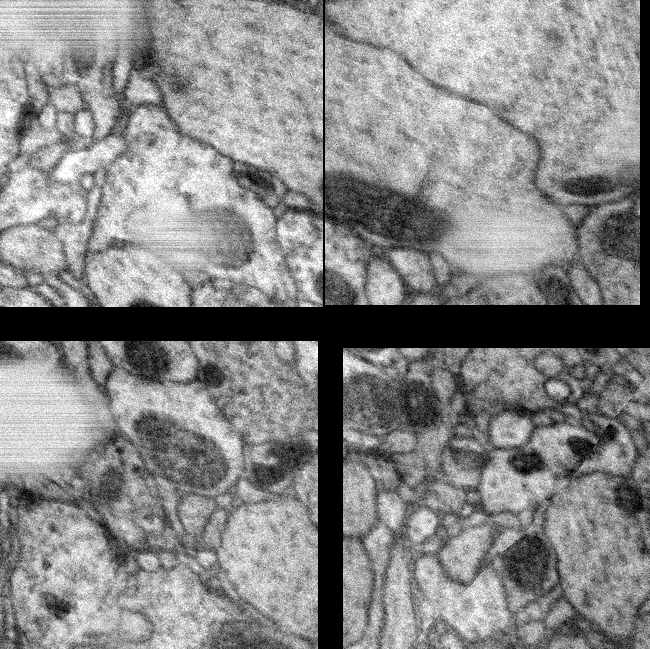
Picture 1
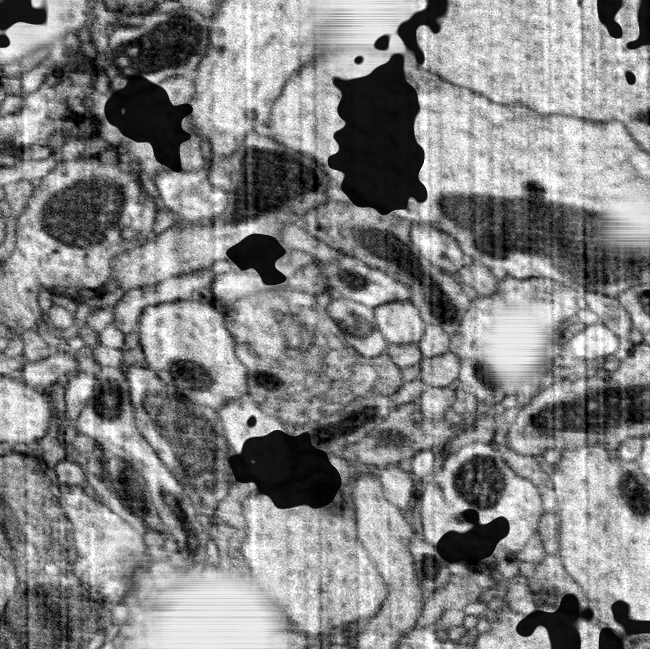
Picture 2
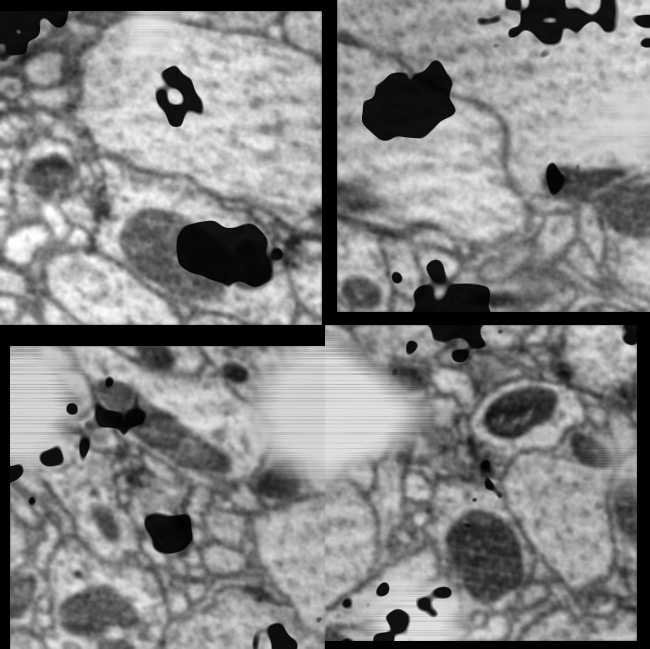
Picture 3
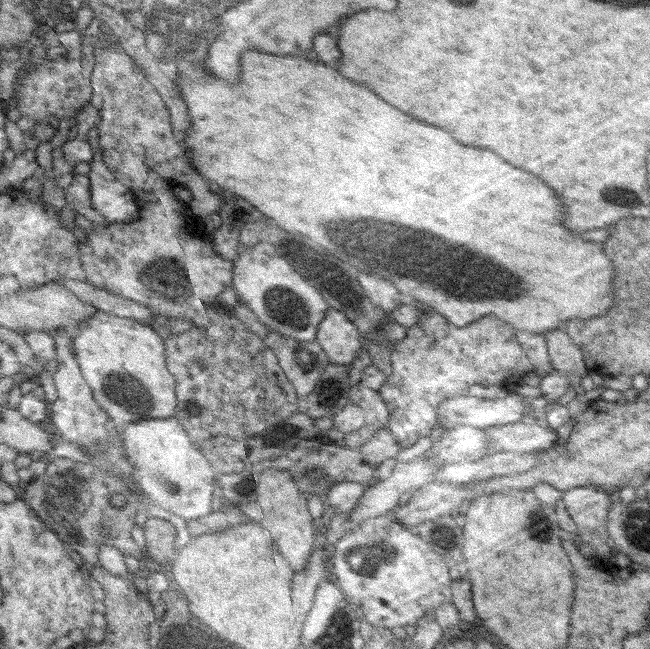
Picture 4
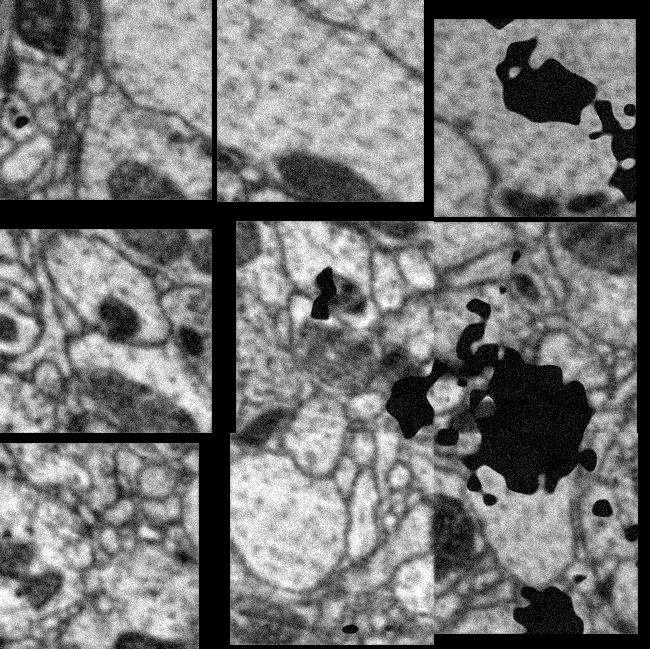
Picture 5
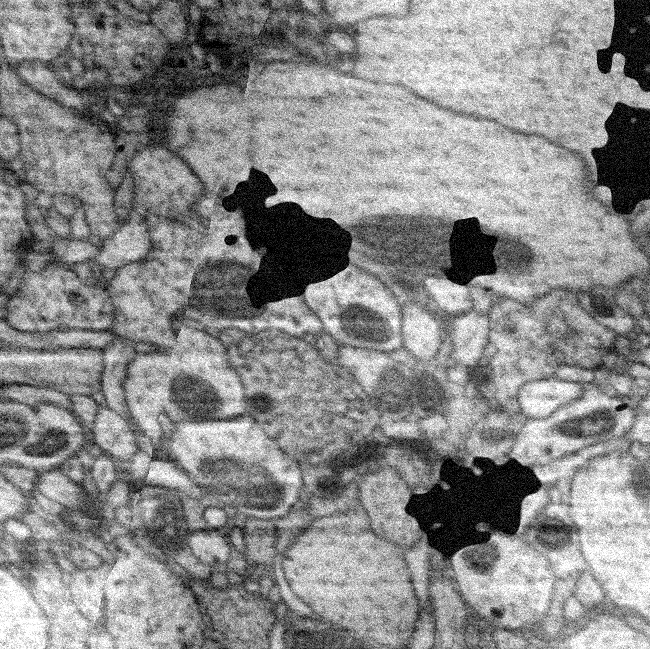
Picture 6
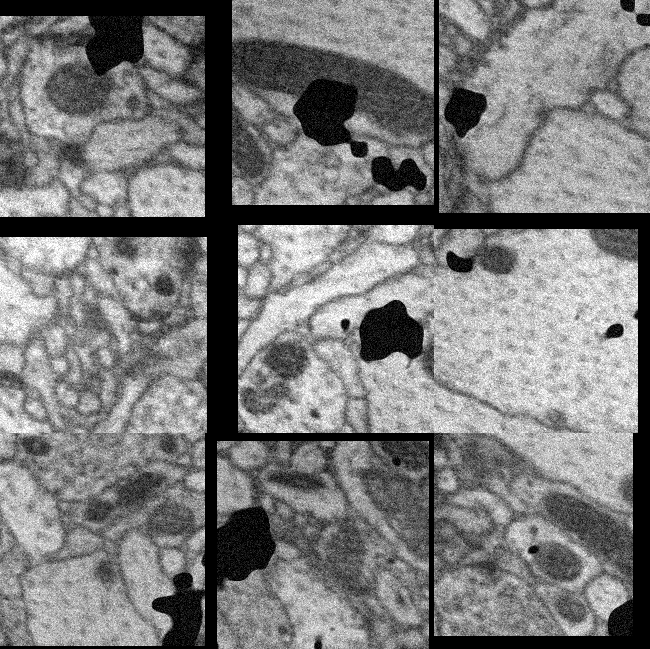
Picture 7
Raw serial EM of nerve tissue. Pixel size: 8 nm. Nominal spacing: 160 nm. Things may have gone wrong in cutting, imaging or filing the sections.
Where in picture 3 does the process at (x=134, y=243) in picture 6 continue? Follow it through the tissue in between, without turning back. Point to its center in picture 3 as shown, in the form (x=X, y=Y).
(x=22, y=249)

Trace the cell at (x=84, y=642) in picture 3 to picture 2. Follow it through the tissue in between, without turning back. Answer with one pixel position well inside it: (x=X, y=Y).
(x=112, y=555)

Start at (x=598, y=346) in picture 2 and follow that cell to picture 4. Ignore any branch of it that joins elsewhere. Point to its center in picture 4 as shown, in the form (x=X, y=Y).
(x=469, y=410)

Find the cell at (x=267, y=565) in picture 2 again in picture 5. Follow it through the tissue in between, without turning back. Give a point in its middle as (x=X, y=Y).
(x=292, y=528)

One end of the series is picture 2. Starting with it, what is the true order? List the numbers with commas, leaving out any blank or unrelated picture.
2, 7, 4, 6, 1, 5, 3

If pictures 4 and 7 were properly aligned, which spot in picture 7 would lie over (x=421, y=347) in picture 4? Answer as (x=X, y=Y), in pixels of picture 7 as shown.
(x=289, y=158)

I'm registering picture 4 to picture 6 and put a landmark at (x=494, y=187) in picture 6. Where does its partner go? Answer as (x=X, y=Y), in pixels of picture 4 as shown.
(x=436, y=195)

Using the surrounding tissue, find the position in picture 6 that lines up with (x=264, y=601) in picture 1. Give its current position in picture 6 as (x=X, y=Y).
(x=340, y=610)

